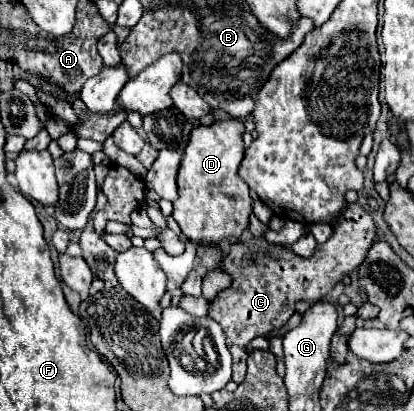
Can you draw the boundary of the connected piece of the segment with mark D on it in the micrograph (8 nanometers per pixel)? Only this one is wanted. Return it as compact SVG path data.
M226 118L216 120L210 126L200 124L188 136L176 174L178 200L174 202L172 218L182 228L182 234L196 244L218 244L228 236L240 238L242 230L248 226L252 198L248 184L238 176L238 166L244 156L242 134L244 122Z

